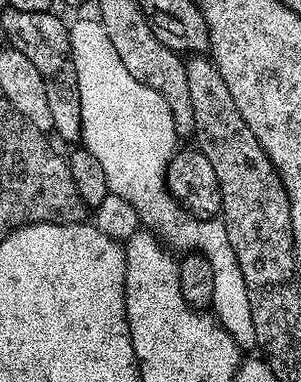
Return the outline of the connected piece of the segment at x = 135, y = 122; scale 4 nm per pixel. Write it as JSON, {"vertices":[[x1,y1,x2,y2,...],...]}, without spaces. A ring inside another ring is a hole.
{"vertices":[[92,17,93,19,77,19,71,23,69,27,69,40,71,41,71,53,73,54,73,64,75,65,75,73,79,81,79,105,81,106,81,138,84,150,92,153,99,165,103,165,103,174,107,177,107,185,110,192,119,197,123,197,123,201,127,201,127,205,131,205,131,209,135,209,135,213,140,217,142,224,148,230,152,231,157,236,158,240,164,241,174,252,180,253,196,253,202,255,207,261,211,261,211,265,215,269,215,297,213,298,212,314,217,314,219,322,225,326,227,334,233,338,233,343,237,347,242,347,243,350,254,350,257,347,257,338,255,337,255,325,251,321,251,297,247,297,247,281,243,281,243,269,239,269,239,261,235,261,235,249,231,249,231,241,227,241,227,229,224,222,220,218,198,219,189,214,180,203,174,199,172,192,169,191,168,184,165,183,165,174,169,168,169,163,172,161,175,152,178,150,179,136,175,129,175,121,171,121,171,109,167,105,167,101,163,101,163,97,159,97,159,93,155,93,155,89,151,89,147,85,143,85,139,81,135,81,135,77,131,77,131,73,127,73,127,68,123,66,123,61,119,61,119,53,115,53,115,45,111,45,111,37,107,37,107,29,103,29,100,18]]}

